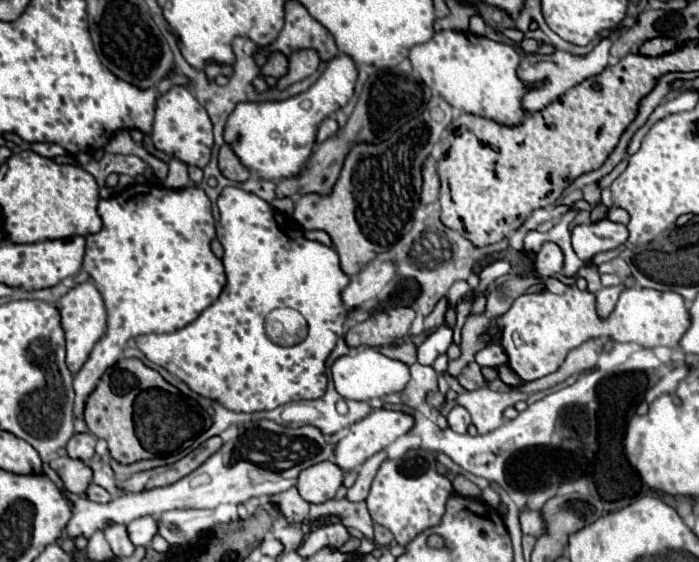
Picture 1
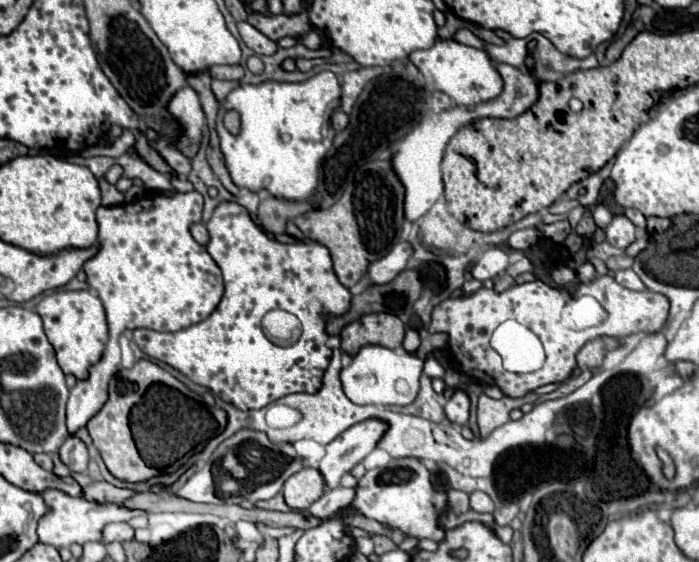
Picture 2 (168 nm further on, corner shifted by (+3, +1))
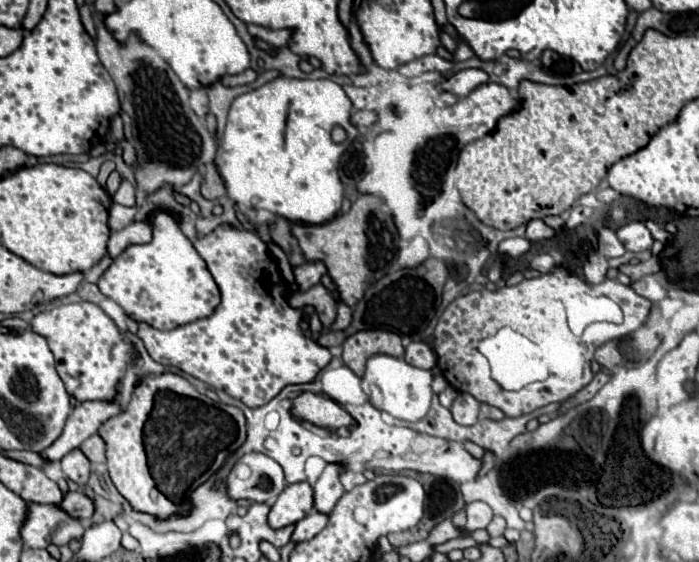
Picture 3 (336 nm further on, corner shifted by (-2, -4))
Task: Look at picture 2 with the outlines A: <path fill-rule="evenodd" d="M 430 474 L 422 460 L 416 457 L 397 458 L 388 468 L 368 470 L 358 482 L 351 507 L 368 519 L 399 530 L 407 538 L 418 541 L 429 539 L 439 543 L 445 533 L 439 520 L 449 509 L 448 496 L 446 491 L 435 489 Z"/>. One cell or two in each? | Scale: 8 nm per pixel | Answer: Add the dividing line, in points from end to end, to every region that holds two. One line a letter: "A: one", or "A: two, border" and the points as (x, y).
A: one

